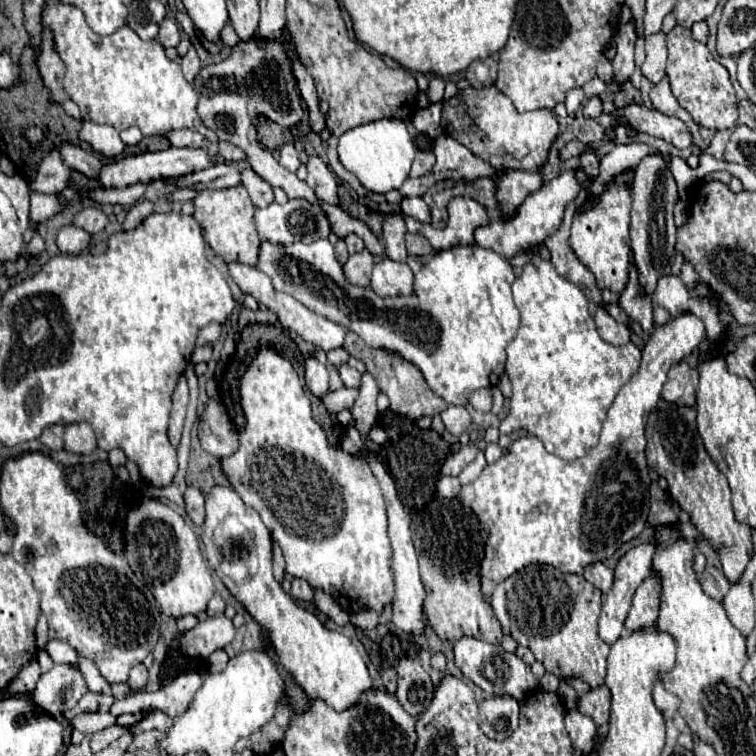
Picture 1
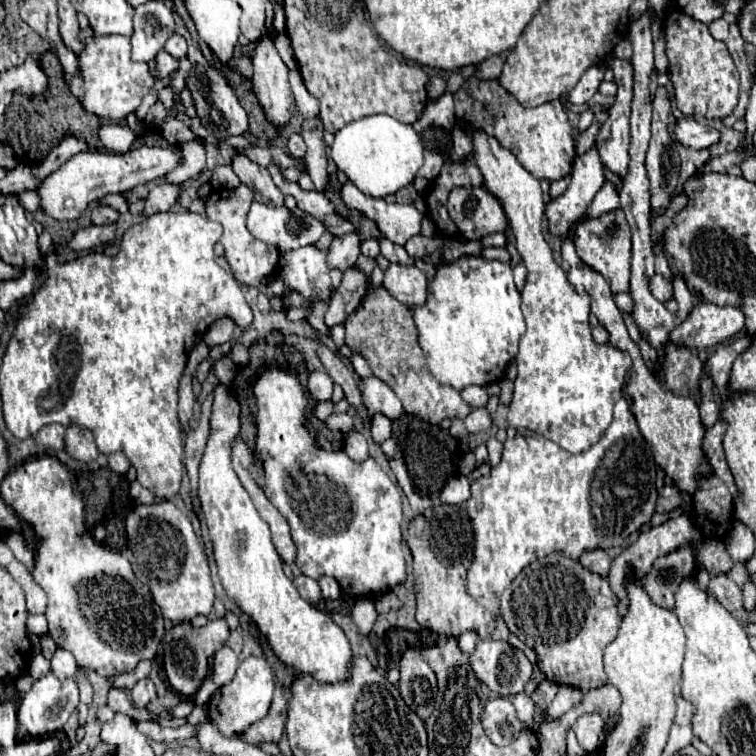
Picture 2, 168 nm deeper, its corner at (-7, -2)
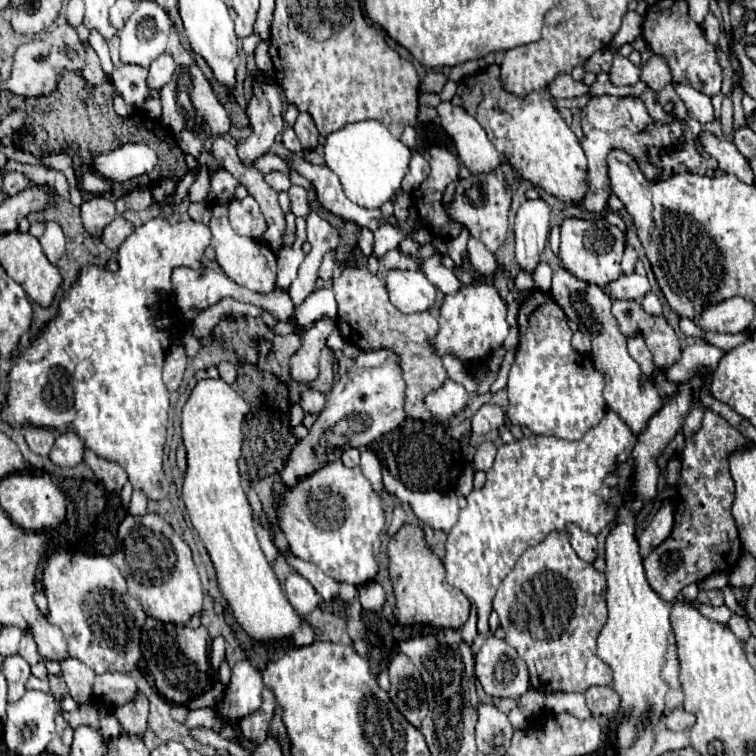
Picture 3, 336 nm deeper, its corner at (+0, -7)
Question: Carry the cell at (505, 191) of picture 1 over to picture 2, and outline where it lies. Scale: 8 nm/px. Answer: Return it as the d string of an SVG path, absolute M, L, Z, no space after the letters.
M458 121L458 129L462 129L470 141L472 141L472 155L482 171L484 185L492 195L496 195L502 201L502 207L508 215L510 229L516 237L516 249L522 255L522 261L528 269L526 285L522 289L522 313L526 319L526 333L520 339L520 351L516 355L518 363L518 375L514 381L514 397L508 411L508 423L516 429L528 429L538 435L544 435L546 439L552 439L556 445L564 447L570 453L586 451L592 443L600 439L600 435L606 431L608 423L612 423L612 407L622 397L622 387L628 375L628 369L632 361L628 359L628 353L612 347L612 345L598 345L592 339L592 327L588 325L588 313L590 313L590 299L588 295L578 295L574 287L566 281L564 271L554 263L552 249L542 237L540 223L544 215L544 201L542 201L542 189L540 181L532 177L508 151L502 147L494 137L490 137L482 129L474 129L472 125Z

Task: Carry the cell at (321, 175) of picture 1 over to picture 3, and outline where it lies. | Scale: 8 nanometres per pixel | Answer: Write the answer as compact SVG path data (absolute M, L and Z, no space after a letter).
M301 114L293 126L301 146L303 146L303 152L309 152L309 150L315 150L317 148L317 138L319 138L319 132L315 128L315 122L309 114Z

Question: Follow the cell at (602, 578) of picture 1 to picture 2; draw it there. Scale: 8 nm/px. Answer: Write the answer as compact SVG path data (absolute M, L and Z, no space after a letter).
M592 549L592 551L584 551L580 555L580 563L584 567L588 567L590 571L596 571L598 575L608 575L608 567L610 567L610 557L604 549Z

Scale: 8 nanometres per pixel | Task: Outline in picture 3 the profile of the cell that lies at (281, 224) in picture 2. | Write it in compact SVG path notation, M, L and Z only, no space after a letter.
M247 196L243 200L231 200L229 220L237 234L251 236L255 240L261 240L261 236L265 234L265 228L267 228L267 222L259 210L259 204L251 196Z

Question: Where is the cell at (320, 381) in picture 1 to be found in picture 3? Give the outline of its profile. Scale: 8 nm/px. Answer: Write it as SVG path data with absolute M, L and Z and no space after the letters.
M307 388L301 392L299 404L307 414L319 414L325 408L325 394L315 390L315 388Z

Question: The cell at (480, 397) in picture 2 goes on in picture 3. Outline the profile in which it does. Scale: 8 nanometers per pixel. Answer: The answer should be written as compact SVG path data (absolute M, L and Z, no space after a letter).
M447 380L439 390L427 394L425 404L435 420L447 420L453 414L465 410L465 406L469 404L469 394L461 384Z

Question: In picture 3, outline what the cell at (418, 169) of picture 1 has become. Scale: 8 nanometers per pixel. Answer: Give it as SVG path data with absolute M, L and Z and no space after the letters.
M415 152L411 158L411 164L409 164L409 172L403 178L401 188L411 192L425 180L425 176L429 176L429 162L419 152Z

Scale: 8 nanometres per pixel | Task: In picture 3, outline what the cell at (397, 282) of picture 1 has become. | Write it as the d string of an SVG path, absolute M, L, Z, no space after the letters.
M389 270L385 286L391 304L405 314L429 310L437 294L437 288L419 270Z

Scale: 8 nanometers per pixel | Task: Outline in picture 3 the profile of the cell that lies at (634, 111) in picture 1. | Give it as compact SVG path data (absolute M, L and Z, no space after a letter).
M703 130L699 134L699 142L703 146L703 150L717 158L719 162L719 168L727 174L735 174L739 180L743 180L745 184L753 184L753 172L751 172L751 166L747 162L747 158L735 148L733 142L729 140L719 140L713 132L707 132Z

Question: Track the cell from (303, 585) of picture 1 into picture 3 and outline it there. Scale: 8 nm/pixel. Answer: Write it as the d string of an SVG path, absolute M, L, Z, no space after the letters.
M293 572L287 582L285 582L285 592L287 598L291 602L291 606L301 614L307 616L309 612L313 612L319 606L319 594L315 592L315 588L297 572Z

